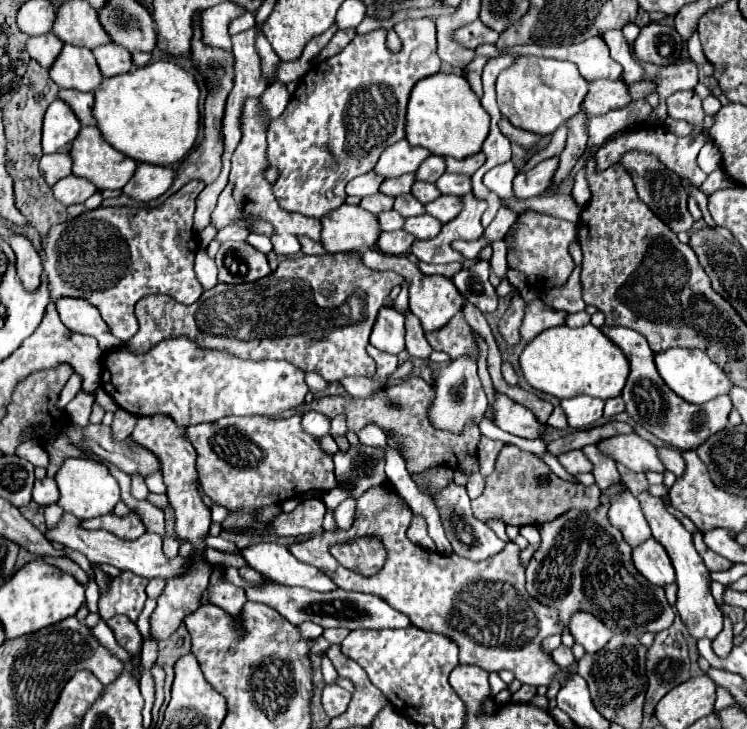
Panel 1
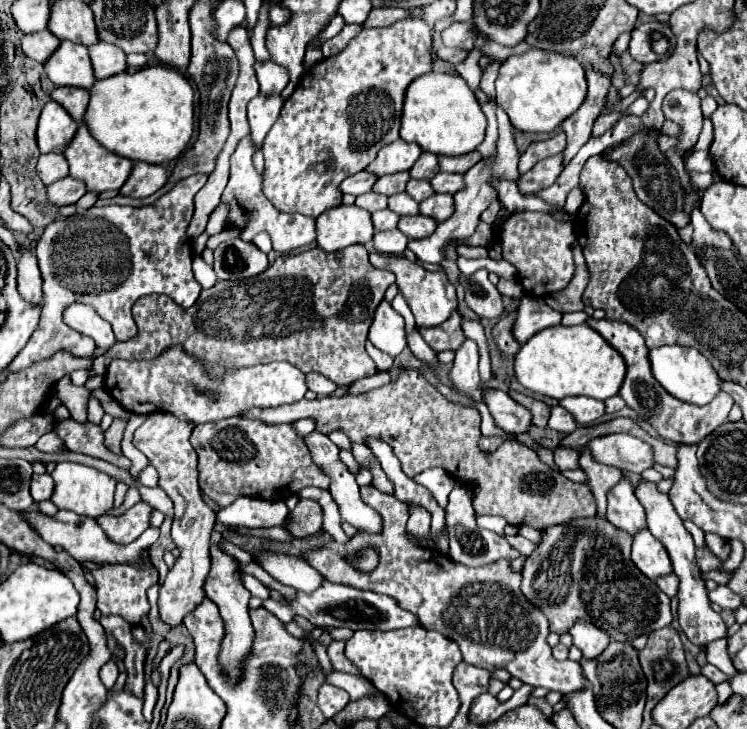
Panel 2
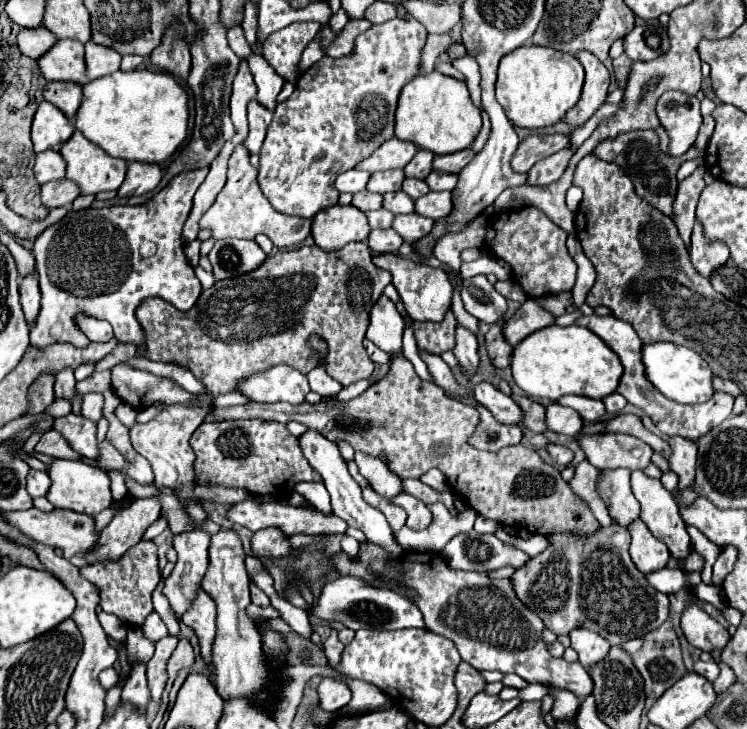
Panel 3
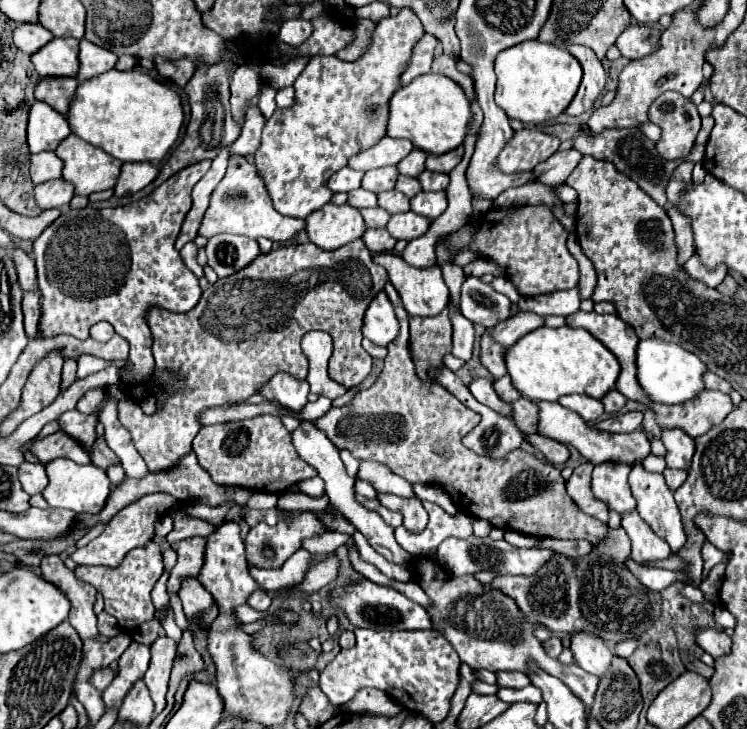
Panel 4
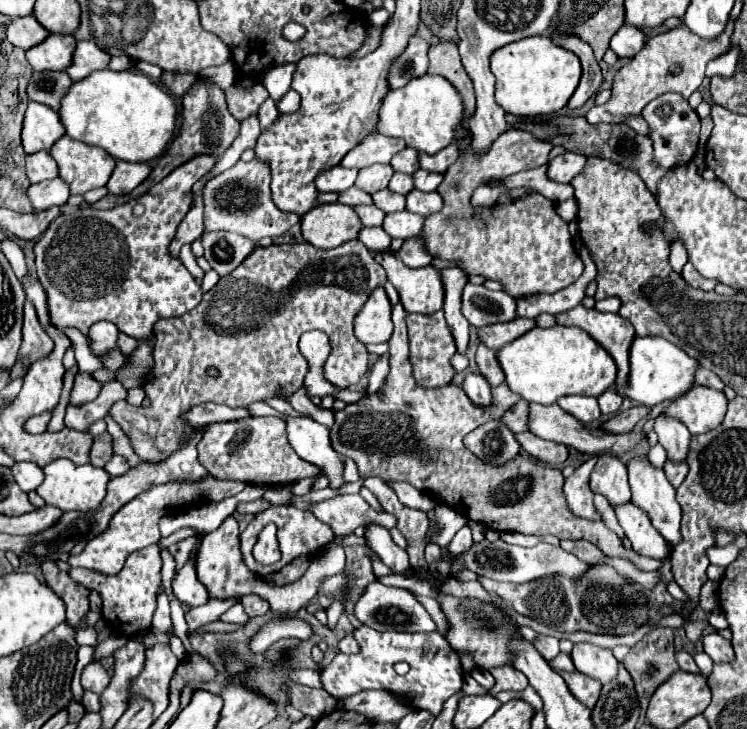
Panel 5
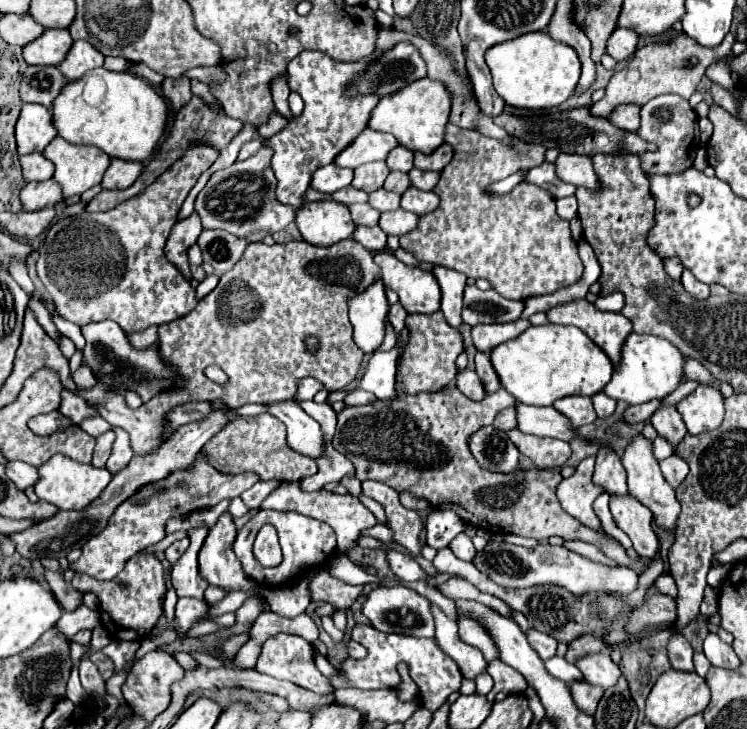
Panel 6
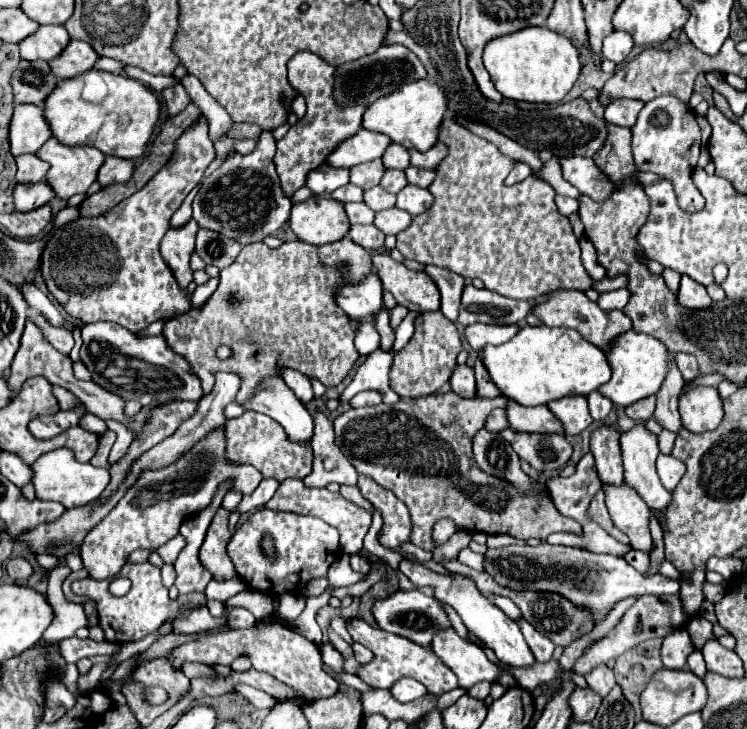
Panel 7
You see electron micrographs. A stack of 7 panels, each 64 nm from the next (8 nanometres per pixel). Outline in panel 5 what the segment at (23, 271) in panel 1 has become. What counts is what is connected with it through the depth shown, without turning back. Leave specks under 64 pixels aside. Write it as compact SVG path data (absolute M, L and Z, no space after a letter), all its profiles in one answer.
M26 300L26 304L24 304L24 328L22 328L22 332L24 332L24 342L22 342L22 348L20 348L20 358L30 368L32 362L48 356L54 348L54 342L42 330L38 316L36 316L36 308L30 300Z

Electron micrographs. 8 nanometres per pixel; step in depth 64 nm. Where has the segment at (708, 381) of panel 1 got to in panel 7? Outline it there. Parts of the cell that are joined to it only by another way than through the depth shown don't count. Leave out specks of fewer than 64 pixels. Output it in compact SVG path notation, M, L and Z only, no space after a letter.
M628 330L612 342L612 350L606 356L612 368L612 378L604 386L600 386L598 392L618 406L630 406L642 398L656 394L668 374L670 350L662 340L656 340L648 334L636 334L634 330Z

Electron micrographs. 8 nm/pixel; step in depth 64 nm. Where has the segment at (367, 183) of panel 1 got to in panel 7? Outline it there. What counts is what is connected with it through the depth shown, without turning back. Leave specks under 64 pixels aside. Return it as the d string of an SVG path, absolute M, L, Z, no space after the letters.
M328 164L312 170L306 178L306 186L316 194L316 196L330 196L336 188L344 186L350 182L348 170L342 168L332 168Z

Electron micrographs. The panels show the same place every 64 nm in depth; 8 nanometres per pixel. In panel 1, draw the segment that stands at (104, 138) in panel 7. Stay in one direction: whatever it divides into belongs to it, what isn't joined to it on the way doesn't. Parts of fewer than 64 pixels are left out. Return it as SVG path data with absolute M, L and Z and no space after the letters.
M158 60L128 74L106 78L94 92L94 118L102 136L136 162L174 166L184 160L200 132L200 88L192 72Z

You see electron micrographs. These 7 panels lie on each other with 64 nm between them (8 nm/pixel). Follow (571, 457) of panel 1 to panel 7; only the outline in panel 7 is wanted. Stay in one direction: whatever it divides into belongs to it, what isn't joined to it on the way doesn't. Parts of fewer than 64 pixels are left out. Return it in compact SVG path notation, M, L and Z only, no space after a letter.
M506 428L500 434L512 444L516 454L538 472L562 468L572 456L572 446L558 434L526 434L512 428Z

